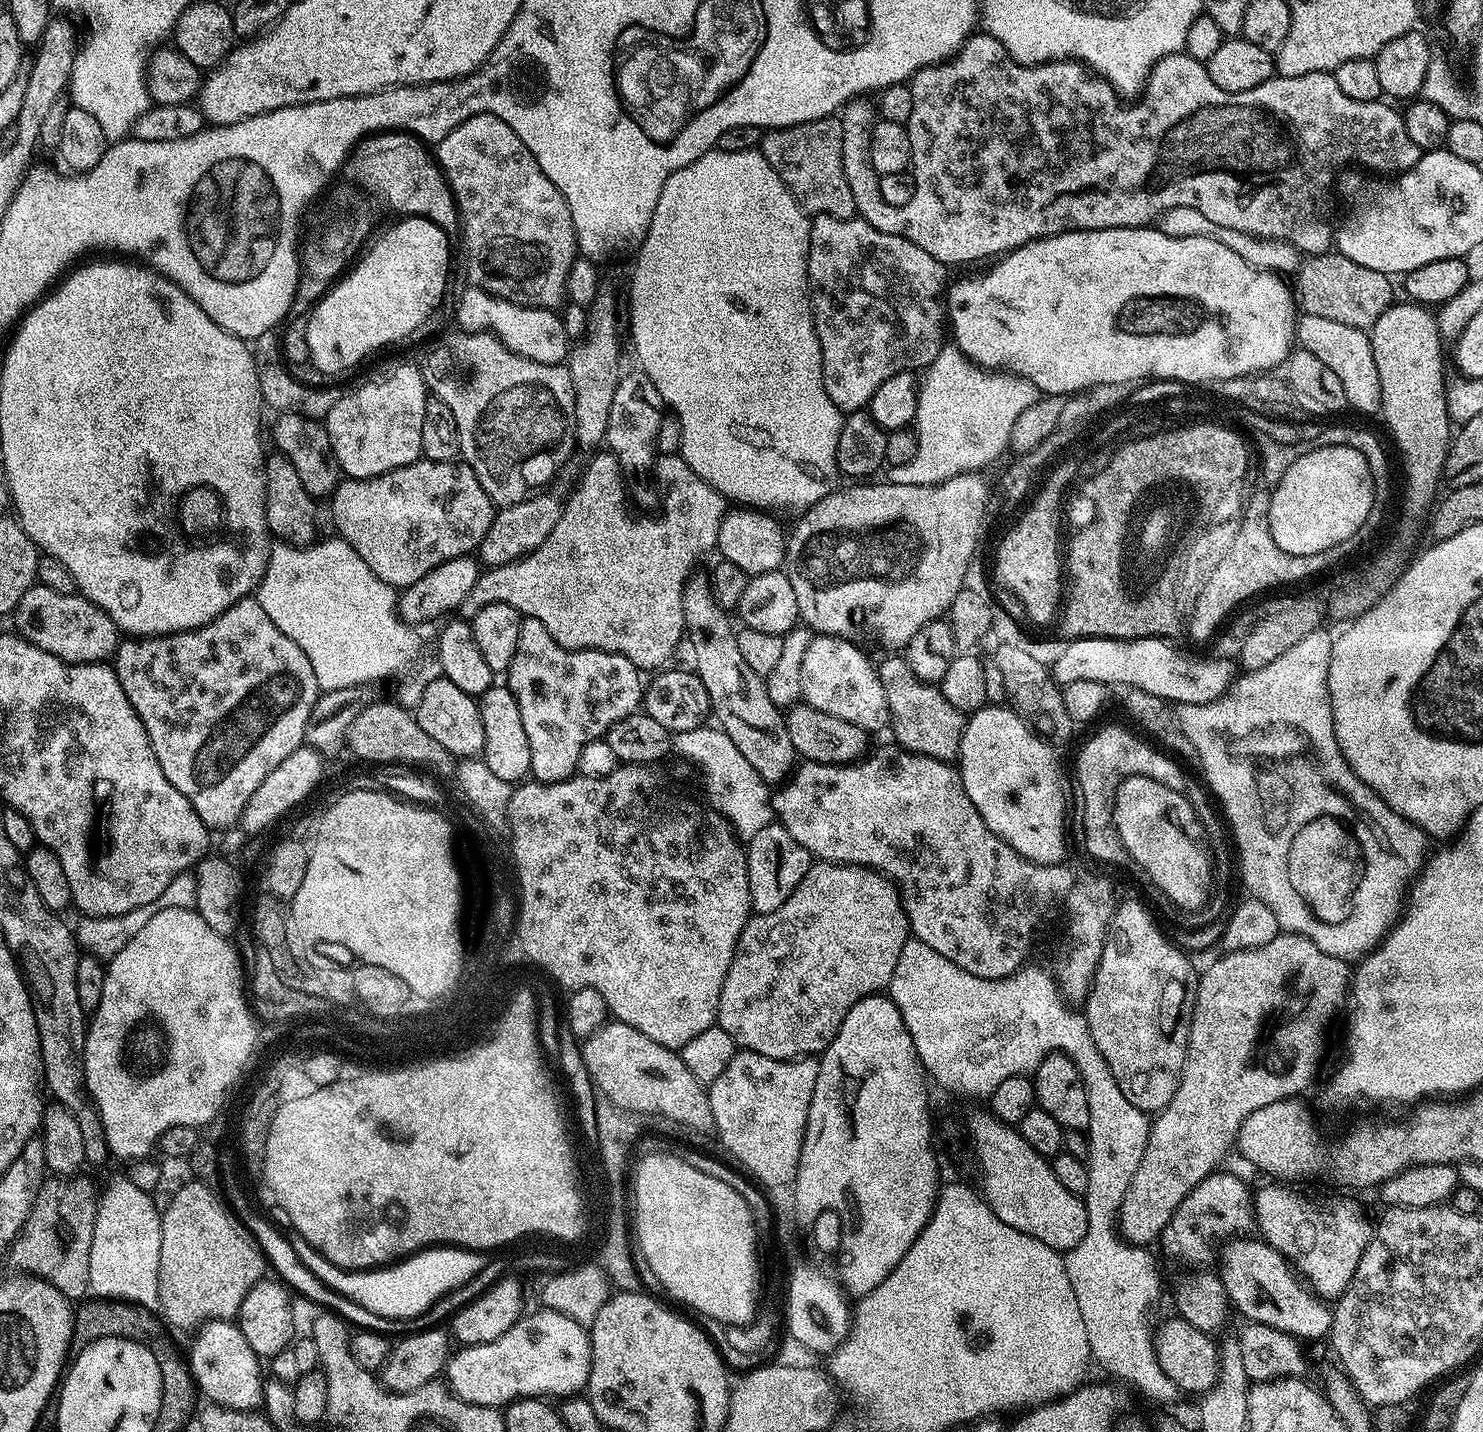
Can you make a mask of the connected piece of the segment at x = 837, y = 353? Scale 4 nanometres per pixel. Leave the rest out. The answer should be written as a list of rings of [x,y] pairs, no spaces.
[[[822,214],[821,216],[812,216],[811,222],[808,286],[811,289],[812,317],[818,334],[818,346],[822,350],[824,389],[826,394],[830,394],[830,402],[834,402],[834,406],[838,406],[841,414],[858,412],[867,409],[874,390],[878,390],[878,386],[882,386],[882,382],[886,382],[886,378],[899,372],[912,372],[917,370],[916,368],[927,369],[928,365],[934,362],[934,358],[938,358],[938,354],[946,346],[946,283],[944,284],[946,268],[934,258],[930,258],[930,254],[926,254],[926,250],[922,250],[922,246],[914,246],[914,242],[901,236],[882,234],[882,230],[874,230],[874,226],[870,226],[868,220],[859,218],[847,220],[846,218],[834,218],[830,214]]]

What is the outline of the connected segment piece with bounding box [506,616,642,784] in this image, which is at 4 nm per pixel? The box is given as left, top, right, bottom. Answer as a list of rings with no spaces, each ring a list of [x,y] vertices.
[[[529,616],[523,617],[518,630],[518,650],[510,662],[506,673],[506,686],[518,702],[518,714],[522,714],[522,726],[526,730],[526,742],[530,742],[530,776],[541,784],[553,784],[566,780],[577,771],[580,759],[584,756],[584,747],[591,740],[607,737],[614,722],[622,722],[642,704],[641,669],[625,658],[613,652],[593,652],[591,650],[573,650],[564,648],[538,622]]]

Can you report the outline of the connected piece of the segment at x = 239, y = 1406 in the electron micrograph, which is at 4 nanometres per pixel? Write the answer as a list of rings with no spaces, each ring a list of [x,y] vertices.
[[[209,1320],[195,1336],[192,1356],[190,1352],[190,1367],[199,1395],[205,1401],[234,1410],[251,1412],[259,1409],[264,1403],[266,1376],[260,1373],[261,1357],[250,1350],[250,1342],[246,1342],[242,1330],[226,1320]]]

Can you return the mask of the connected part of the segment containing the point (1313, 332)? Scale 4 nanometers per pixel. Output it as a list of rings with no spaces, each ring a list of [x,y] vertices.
[[[1301,315],[1296,322],[1295,339],[1299,347],[1310,350],[1342,381],[1342,391],[1351,411],[1372,416],[1382,408],[1382,382],[1378,382],[1378,366],[1374,366],[1372,337],[1365,329],[1346,326],[1331,318],[1314,318]]]

